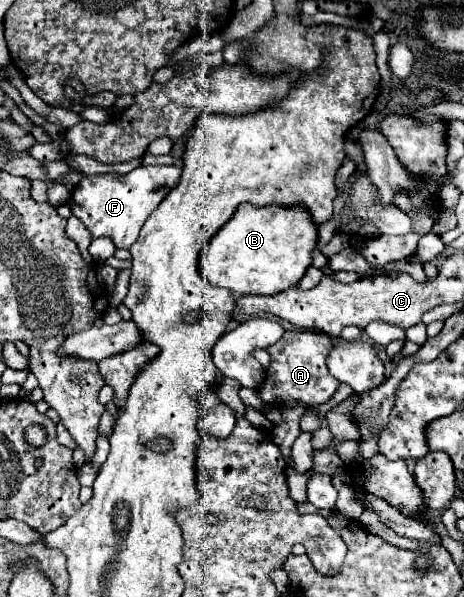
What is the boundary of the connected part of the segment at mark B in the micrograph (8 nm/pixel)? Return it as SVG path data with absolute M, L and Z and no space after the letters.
M249 203L239 205L229 223L225 223L215 237L207 243L205 255L199 257L199 273L213 287L225 287L237 295L275 295L299 283L311 265L311 249L317 245L317 225L309 221L305 207L253 207Z

